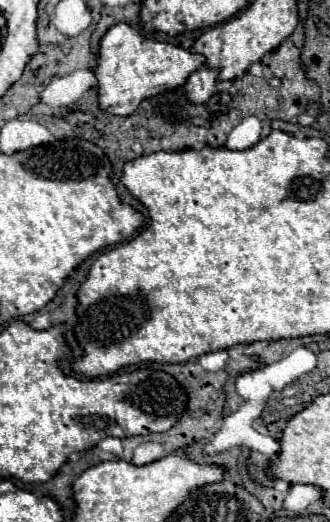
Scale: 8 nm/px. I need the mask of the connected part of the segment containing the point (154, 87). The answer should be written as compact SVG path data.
M116 24L104 34L94 66L98 106L102 106L102 110L108 114L128 116L138 108L144 98L180 88L194 70L202 68L202 64L204 56L200 54L192 54L168 42L146 38L128 24Z

